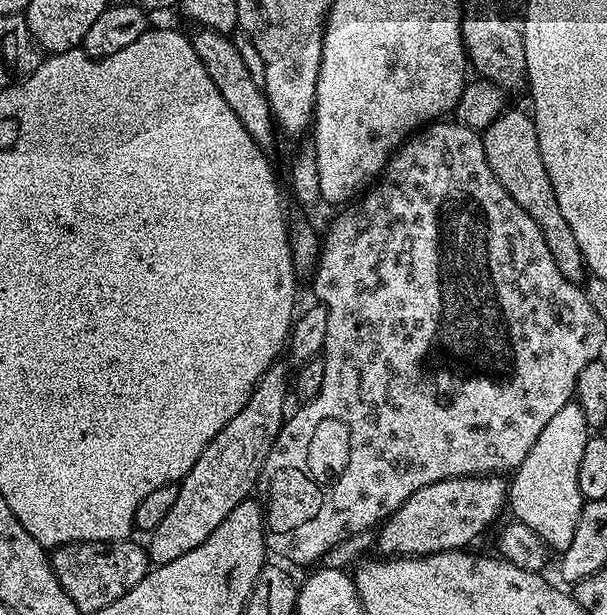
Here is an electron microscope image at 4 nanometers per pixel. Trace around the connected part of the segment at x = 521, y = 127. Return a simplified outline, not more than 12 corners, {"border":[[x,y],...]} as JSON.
{"border":[[505,110],[482,138],[502,189],[542,229],[562,277],[586,275],[542,165],[536,122]]}

